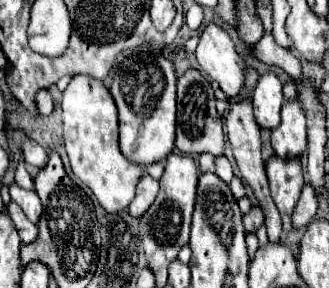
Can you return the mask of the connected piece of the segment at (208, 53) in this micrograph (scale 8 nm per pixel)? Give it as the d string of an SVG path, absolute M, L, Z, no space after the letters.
M208 24L200 36L196 58L202 70L220 84L222 92L234 100L244 88L246 62L240 58L236 44L228 32L216 24Z

